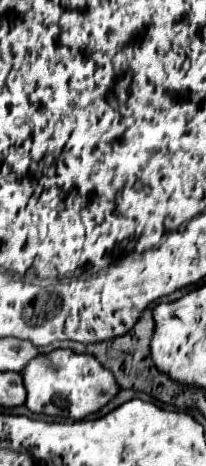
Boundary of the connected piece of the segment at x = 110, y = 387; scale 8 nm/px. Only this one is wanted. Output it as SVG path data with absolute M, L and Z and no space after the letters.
M58 349L32 359L26 371L22 371L22 377L28 391L26 407L32 413L72 421L82 421L88 415L98 413L120 391L114 375L110 375L110 371L106 371L106 367L102 367L92 355L76 355L68 349Z

